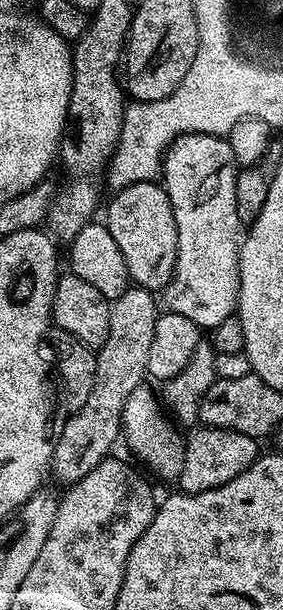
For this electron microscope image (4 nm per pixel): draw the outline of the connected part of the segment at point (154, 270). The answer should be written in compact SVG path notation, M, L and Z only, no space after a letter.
M140 181L131 187L123 187L112 194L109 206L105 209L103 223L111 231L123 259L127 263L129 280L134 286L150 291L163 291L177 269L177 252L179 251L179 231L177 230L177 213L173 210L173 197L164 184L157 181Z

